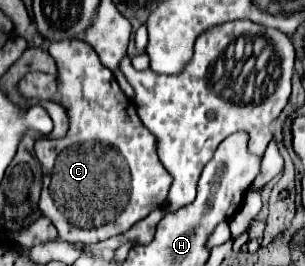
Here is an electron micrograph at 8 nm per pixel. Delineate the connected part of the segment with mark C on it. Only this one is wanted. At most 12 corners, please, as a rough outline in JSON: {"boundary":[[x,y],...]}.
{"boundary":[[52,42],[24,98],[64,106],[36,140],[38,208],[96,244],[162,208],[172,176],[96,50]]}

